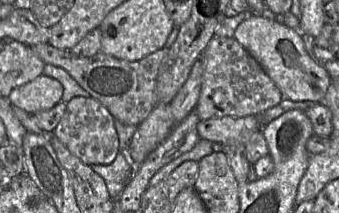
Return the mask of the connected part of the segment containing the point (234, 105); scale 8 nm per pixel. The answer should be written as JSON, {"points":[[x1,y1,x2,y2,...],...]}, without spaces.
{"points":[[214,36,202,53,203,79,195,111,201,121,224,116,246,117,261,115,279,104,283,97,279,88,266,74,257,60,235,39]]}

